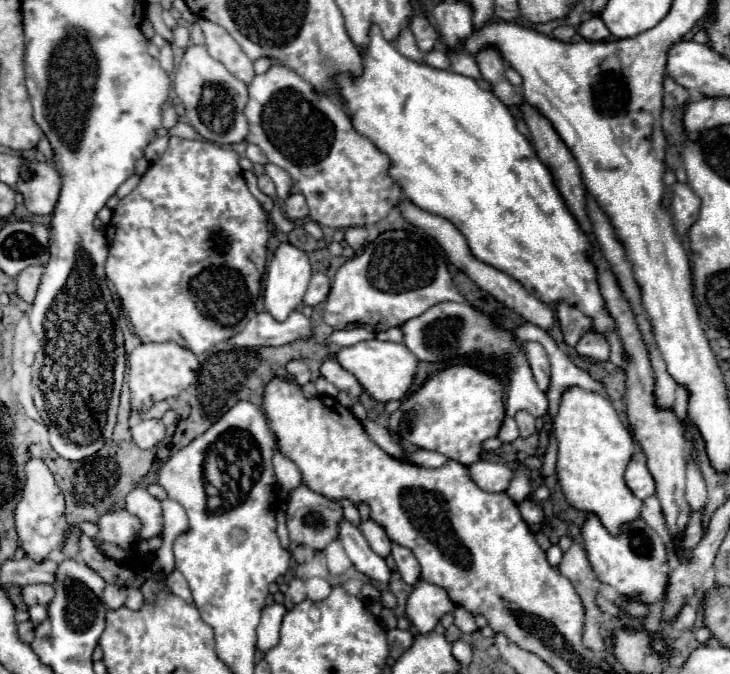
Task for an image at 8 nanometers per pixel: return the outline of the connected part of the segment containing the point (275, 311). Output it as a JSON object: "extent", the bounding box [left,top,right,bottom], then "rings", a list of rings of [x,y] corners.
{"extent":[264,244,312,322],"rings":[[[280,244],[270,266],[266,268],[266,284],[264,284],[264,308],[276,322],[284,322],[290,316],[290,312],[294,312],[302,304],[310,276],[312,268],[306,252],[298,250],[292,244]]]}

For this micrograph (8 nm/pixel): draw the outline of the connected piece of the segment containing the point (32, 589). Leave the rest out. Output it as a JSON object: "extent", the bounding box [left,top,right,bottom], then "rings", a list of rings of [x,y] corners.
{"extent":[22,584,52,606],"rings":[[[28,584],[28,586],[22,586],[22,600],[24,600],[26,606],[48,604],[52,600],[52,586],[50,584]]]}

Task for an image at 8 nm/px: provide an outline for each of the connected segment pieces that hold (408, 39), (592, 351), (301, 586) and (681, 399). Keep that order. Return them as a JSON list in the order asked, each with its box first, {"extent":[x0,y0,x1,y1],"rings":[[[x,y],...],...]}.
[{"extent":[394,26,424,62],"rings":[[[406,26],[406,28],[402,28],[402,32],[400,32],[400,36],[394,40],[394,44],[396,44],[396,48],[398,48],[398,52],[400,52],[400,54],[408,56],[410,60],[422,62],[424,54],[416,48],[416,40],[414,40],[414,36],[412,36],[412,32],[410,32],[410,28],[408,28],[408,26]]]},{"extent":[576,332,610,360],"rings":[[[586,332],[580,338],[580,342],[576,344],[576,352],[580,356],[592,358],[592,360],[608,360],[610,344],[608,344],[606,336],[602,336],[600,332]]]},{"extent":[284,576,306,608],"rings":[[[294,576],[290,580],[290,584],[288,584],[288,592],[284,596],[284,604],[286,604],[286,608],[292,608],[292,604],[298,604],[304,598],[306,598],[306,584],[298,576]]]},{"extent":[674,388,688,420],"rings":[[[676,388],[676,402],[674,402],[674,414],[684,420],[686,416],[686,404],[688,404],[688,394],[684,392],[684,388]]]}]

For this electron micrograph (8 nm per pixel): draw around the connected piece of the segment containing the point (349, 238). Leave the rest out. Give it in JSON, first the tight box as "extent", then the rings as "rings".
{"extent":[346,228,366,250],"rings":[[[348,228],[346,232],[346,242],[348,242],[348,246],[352,246],[354,250],[360,250],[362,246],[364,246],[364,242],[366,242],[366,228]]]}

